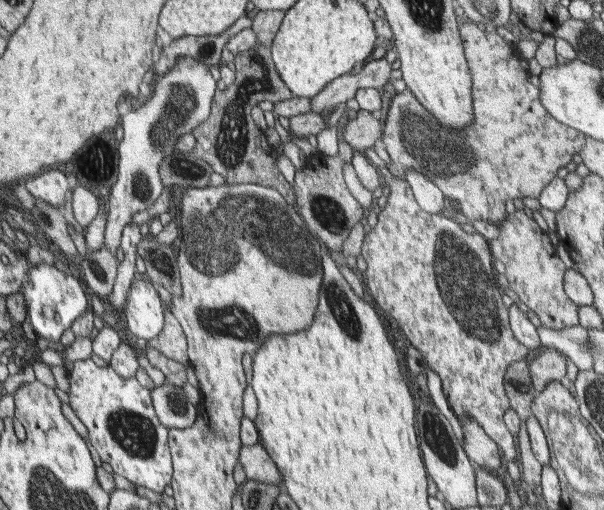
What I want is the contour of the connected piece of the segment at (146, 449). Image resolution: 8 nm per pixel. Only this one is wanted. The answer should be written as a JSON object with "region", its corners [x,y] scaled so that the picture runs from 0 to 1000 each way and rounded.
{"region":[[[151,704],[121,712],[121,725],[113,729],[113,737],[116,747],[116,763],[114,771],[111,771],[116,786],[114,796],[144,839],[146,865],[154,875],[156,884],[162,888],[164,900],[167,900],[167,904],[174,904],[174,908],[180,908],[190,927],[202,931],[207,939],[212,939],[225,953],[240,955],[260,967],[273,965],[273,955],[283,947],[283,935],[288,933],[286,912],[283,912],[283,871],[278,865],[280,839],[273,837],[273,833],[267,833],[267,825],[260,818],[257,794],[255,790],[250,790],[252,767],[235,759],[224,739],[199,739],[199,735],[194,733],[190,725],[184,724],[182,718],[174,722],[162,720]]]}

